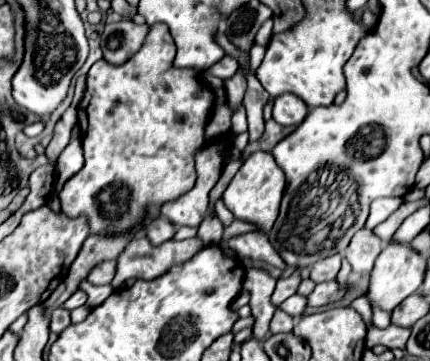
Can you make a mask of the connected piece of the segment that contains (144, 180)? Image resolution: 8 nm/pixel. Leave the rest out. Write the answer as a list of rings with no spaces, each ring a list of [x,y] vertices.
[[[154,23],[144,43],[146,45],[122,65],[108,65],[104,59],[96,61],[88,71],[88,87],[78,105],[86,163],[64,183],[58,199],[66,217],[74,219],[84,215],[88,219],[90,235],[118,237],[134,227],[146,229],[146,223],[156,219],[164,203],[188,193],[196,183],[192,153],[204,143],[204,129],[216,99],[214,89],[198,79],[196,69],[176,69],[172,65],[176,45],[166,23]]]

